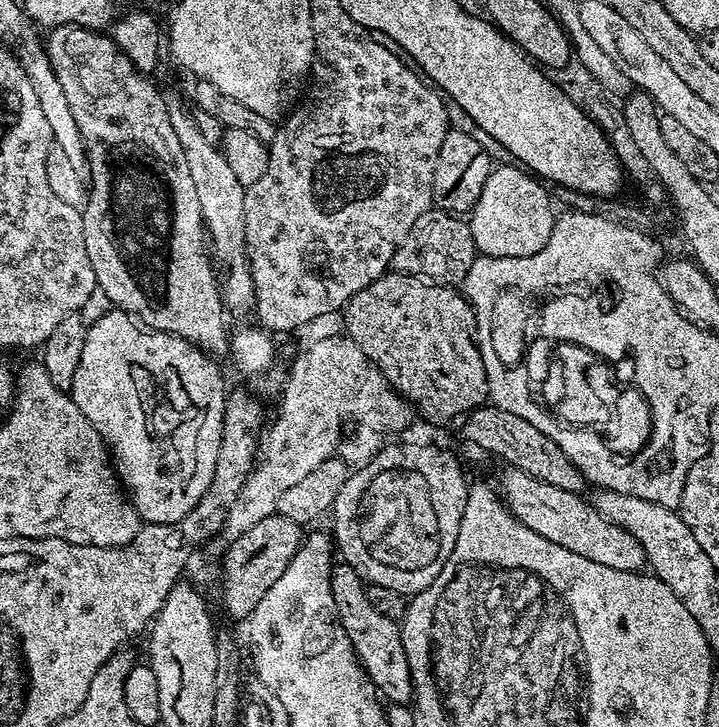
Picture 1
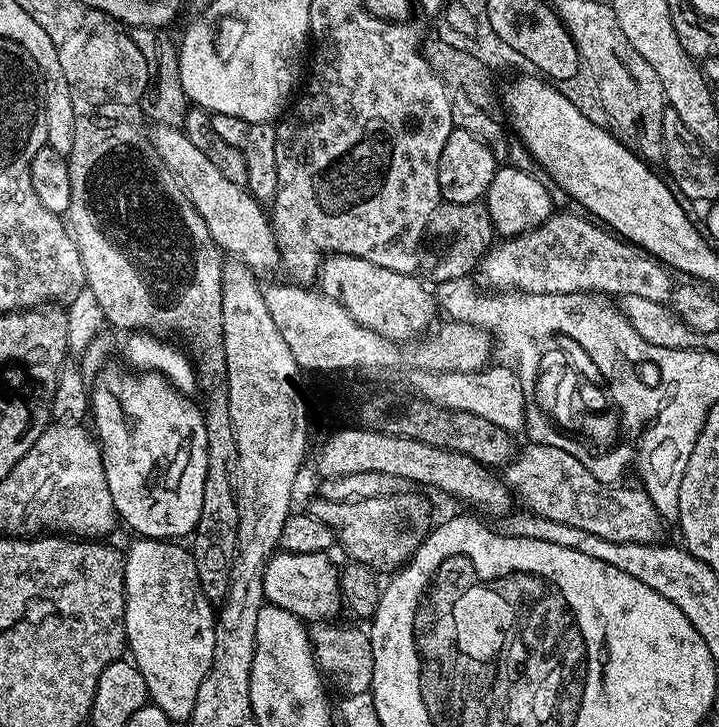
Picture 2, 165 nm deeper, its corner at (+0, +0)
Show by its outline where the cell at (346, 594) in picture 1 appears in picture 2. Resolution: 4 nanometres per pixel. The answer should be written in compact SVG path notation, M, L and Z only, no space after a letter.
M278 550L269 557L263 572L263 592L267 603L286 609L305 623L323 623L335 619L344 606L340 591L339 567L334 566L325 552L285 552Z

